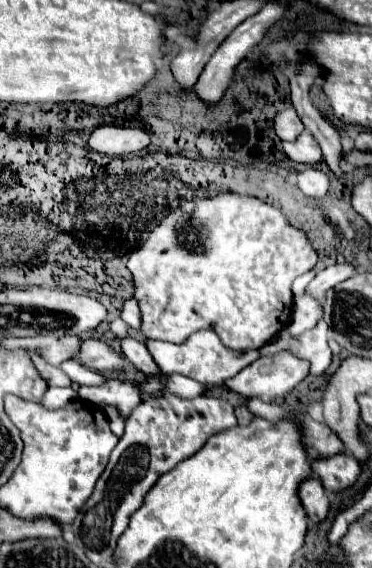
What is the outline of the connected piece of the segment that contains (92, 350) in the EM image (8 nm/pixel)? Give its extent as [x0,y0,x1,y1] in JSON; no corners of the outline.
[76,340,126,372]

